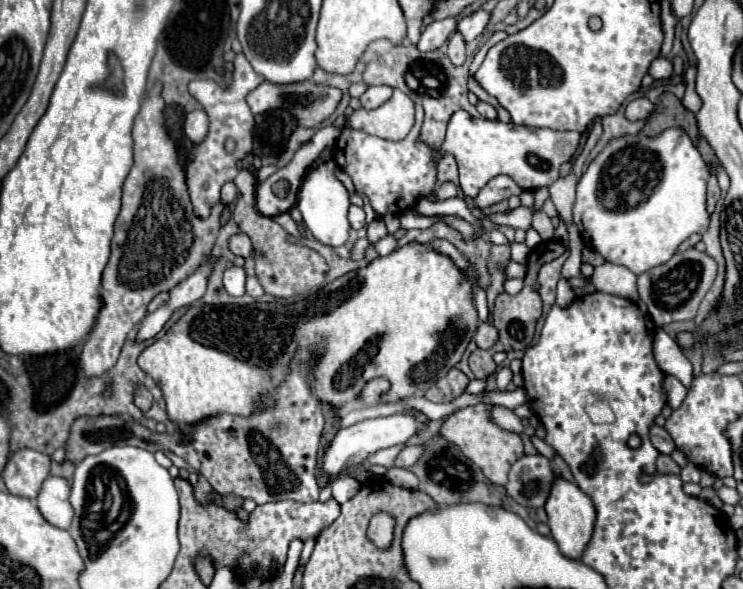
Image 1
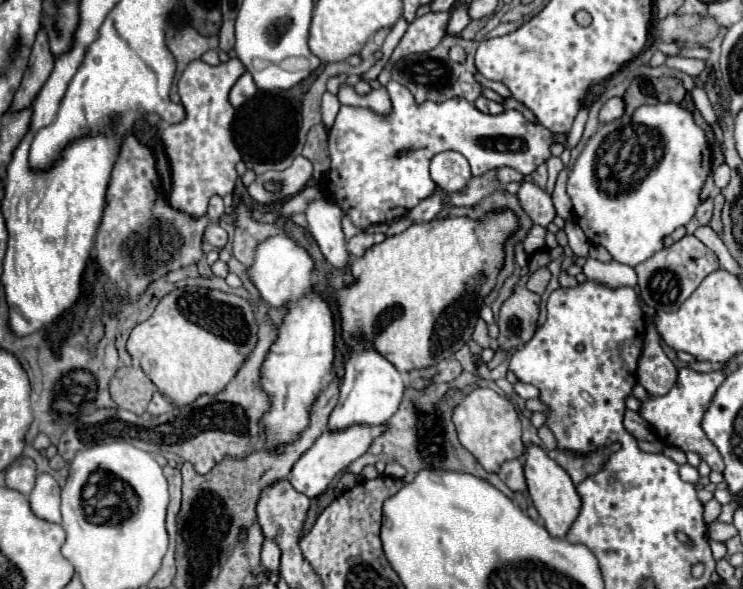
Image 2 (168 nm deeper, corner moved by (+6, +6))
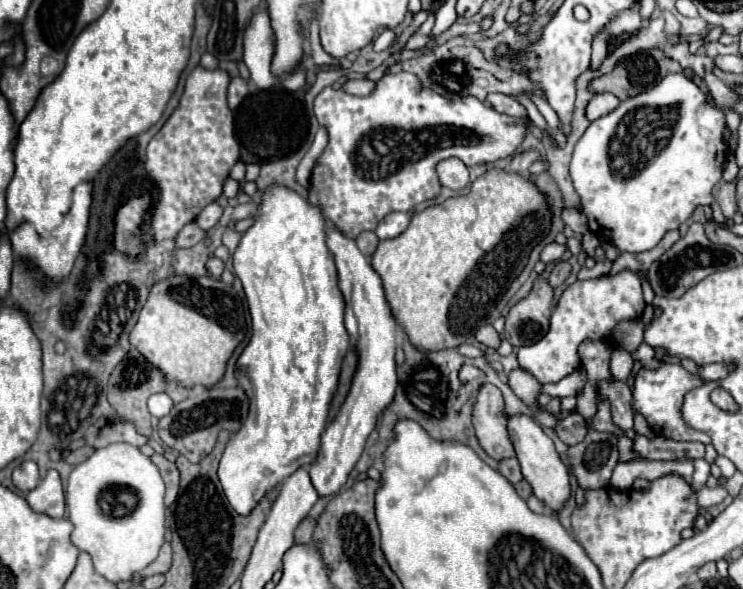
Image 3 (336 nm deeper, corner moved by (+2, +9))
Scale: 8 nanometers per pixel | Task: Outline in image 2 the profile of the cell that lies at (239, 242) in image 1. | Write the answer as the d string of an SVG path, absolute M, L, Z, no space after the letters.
M209 224L205 230L205 240L215 248L223 248L227 244L227 238L227 230L223 230L219 224Z

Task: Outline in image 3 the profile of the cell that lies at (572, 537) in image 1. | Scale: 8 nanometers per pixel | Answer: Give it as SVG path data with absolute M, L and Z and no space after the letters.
M509 415L507 417L507 431L511 437L511 443L517 453L517 461L521 465L523 477L533 487L533 493L547 505L549 511L559 511L563 503L569 499L571 485L569 485L569 473L563 461L559 459L553 441L547 437L547 433L541 429L539 423L535 423L529 415Z

